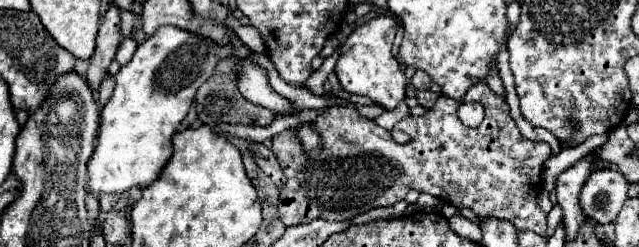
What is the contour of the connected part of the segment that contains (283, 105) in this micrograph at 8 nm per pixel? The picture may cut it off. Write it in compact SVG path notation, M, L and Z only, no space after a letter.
M250 58L238 60L238 62L242 66L242 72L238 74L238 88L246 100L250 100L252 104L270 108L278 114L294 114L296 112L286 98L282 98L280 94L276 94L270 88L264 68L254 66Z

